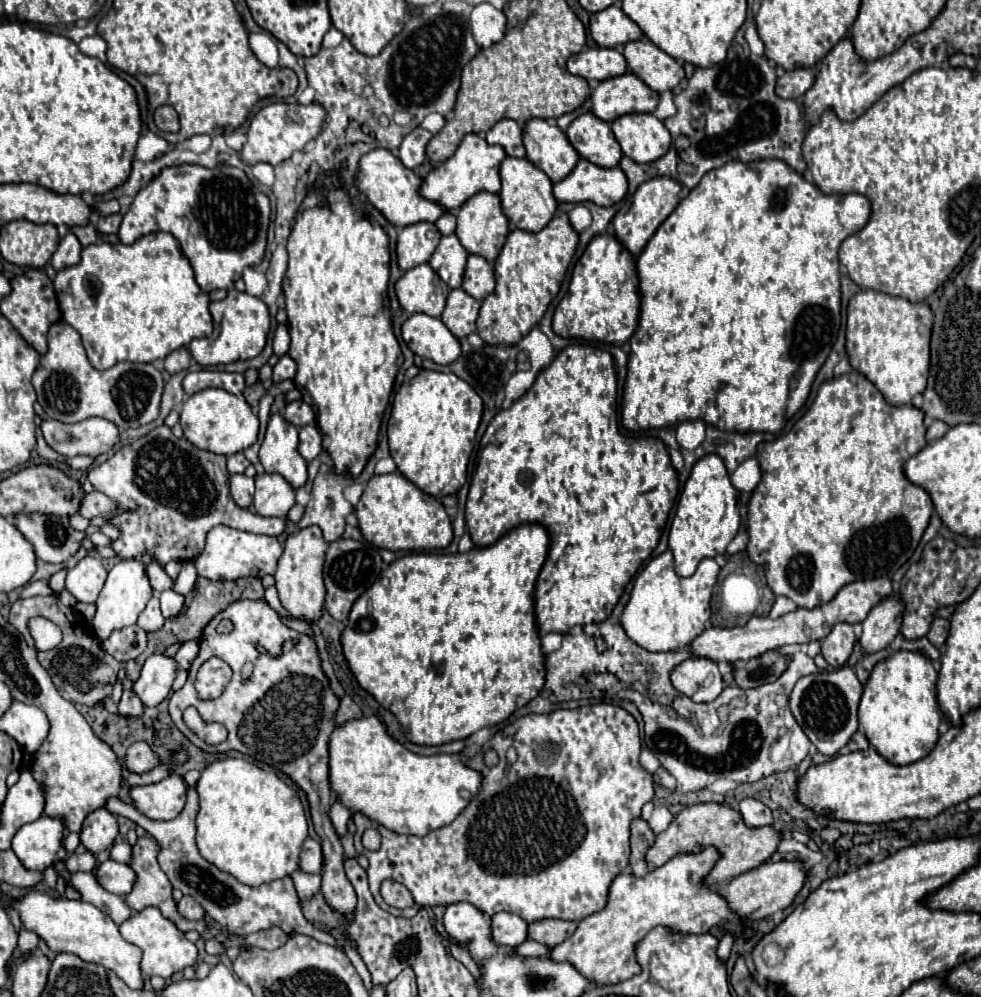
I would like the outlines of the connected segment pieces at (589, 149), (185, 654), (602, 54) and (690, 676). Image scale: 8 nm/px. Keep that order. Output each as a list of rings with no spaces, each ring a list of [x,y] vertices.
[[[592,112],[580,114],[566,130],[570,144],[578,154],[598,166],[614,168],[622,160],[622,150],[608,122],[600,120]]]
[[[190,640],[190,642],[184,642],[184,644],[178,648],[174,660],[176,660],[176,664],[178,664],[180,668],[188,670],[190,664],[192,664],[192,660],[196,658],[196,654],[198,654],[198,642],[196,642],[196,640]]]
[[[588,48],[568,58],[568,70],[586,80],[608,80],[624,74],[626,58],[614,48]]]
[[[694,656],[676,666],[670,680],[678,692],[694,702],[712,702],[724,688],[716,662]]]

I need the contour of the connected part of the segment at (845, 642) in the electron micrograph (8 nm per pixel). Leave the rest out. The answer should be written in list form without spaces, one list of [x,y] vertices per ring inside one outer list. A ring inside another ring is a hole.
[[[842,622],[832,628],[832,632],[822,640],[822,656],[832,668],[840,668],[852,654],[856,636],[850,624]]]

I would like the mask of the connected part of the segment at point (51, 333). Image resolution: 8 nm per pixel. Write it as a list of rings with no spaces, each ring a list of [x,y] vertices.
[[[58,320],[48,330],[48,352],[40,358],[40,364],[32,376],[32,386],[44,414],[52,420],[80,422],[100,416],[126,430],[156,420],[164,380],[152,364],[118,362],[102,372],[92,368],[80,334],[64,320]]]

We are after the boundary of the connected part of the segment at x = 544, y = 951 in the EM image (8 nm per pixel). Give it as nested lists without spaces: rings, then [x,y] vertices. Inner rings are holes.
[[[526,940],[526,942],[518,944],[514,950],[518,950],[518,954],[522,954],[526,958],[530,958],[530,956],[548,956],[548,952],[550,952],[548,946],[532,942],[532,940]]]

